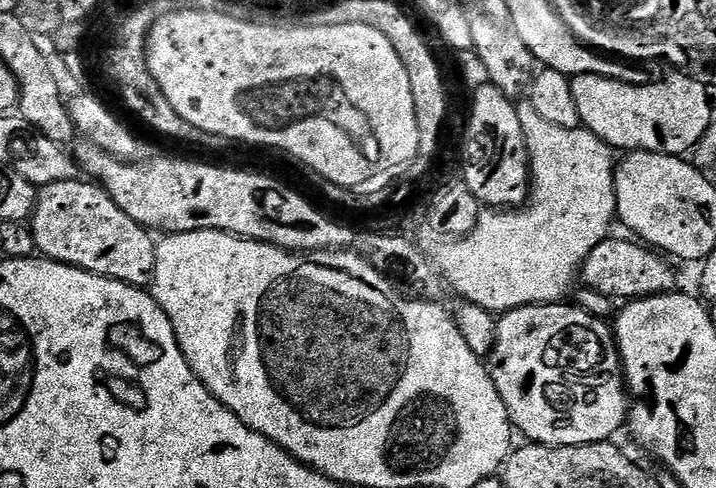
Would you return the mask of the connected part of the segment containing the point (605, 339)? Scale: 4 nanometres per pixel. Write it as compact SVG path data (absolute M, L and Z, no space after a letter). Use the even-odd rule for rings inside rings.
M561 302L558 304L531 304L530 306L526 306L525 308L514 308L511 312L503 313L499 317L497 326L496 326L496 345L494 346L494 350L492 351L490 357L490 371L492 373L492 385L496 387L498 390L498 394L502 398L502 402L506 406L506 410L508 411L509 416L512 417L512 425L513 427L520 433L520 431L526 436L524 437L527 441L531 443L537 443L546 445L552 448L564 448L566 445L584 445L584 444L599 444L599 443L607 443L611 441L614 437L612 437L629 419L630 416L630 397L628 394L628 390L626 387L626 381L624 379L624 365L620 363L620 349L616 347L616 338L611 327L607 328L607 323L604 320L599 320L598 318L594 318L590 314L586 314L583 312L581 308L573 306L568 302Z

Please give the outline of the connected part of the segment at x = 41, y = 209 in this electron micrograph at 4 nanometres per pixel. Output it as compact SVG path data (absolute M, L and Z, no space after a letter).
M83 179L54 182L39 189L36 208L30 217L37 253L60 264L80 268L83 272L93 272L95 276L108 276L111 280L122 280L136 288L147 289L151 285L152 271L156 265L157 241L152 240L153 233L134 222L134 218L119 208L99 184Z

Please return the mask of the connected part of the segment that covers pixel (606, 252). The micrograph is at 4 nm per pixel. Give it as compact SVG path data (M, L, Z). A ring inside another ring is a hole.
M627 239L603 240L592 251L590 258L586 258L582 269L583 287L592 288L598 294L611 296L620 302L641 300L647 296L665 296L668 292L677 291L676 272L667 264L669 261L659 251L635 239Z

